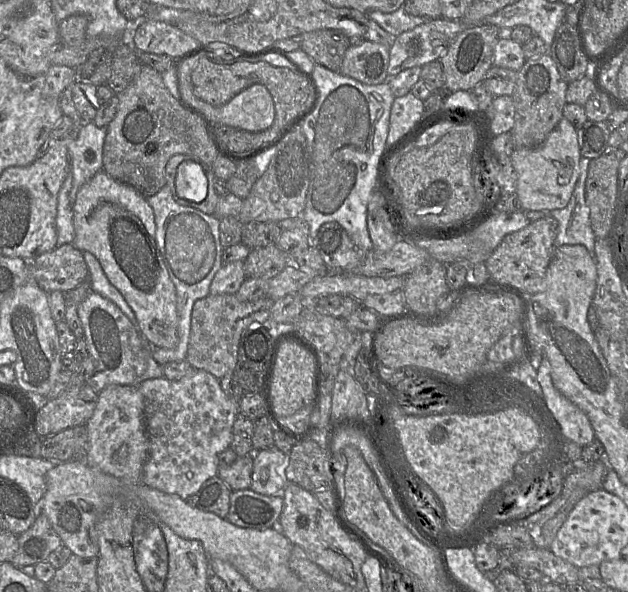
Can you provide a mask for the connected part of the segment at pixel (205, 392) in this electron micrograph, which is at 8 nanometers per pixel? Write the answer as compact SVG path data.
M192 369L180 380L165 377L146 379L138 388L144 398L144 423L149 439L149 457L143 466L141 482L186 500L207 480L218 475L218 454L230 447L233 424L240 412L239 402L225 394L220 379L201 369Z

